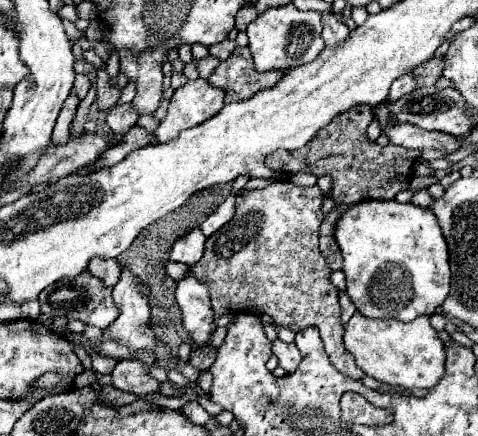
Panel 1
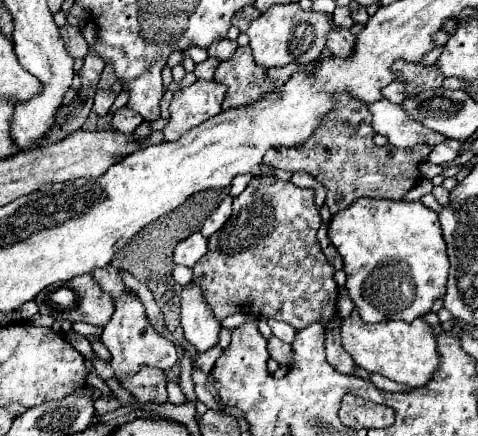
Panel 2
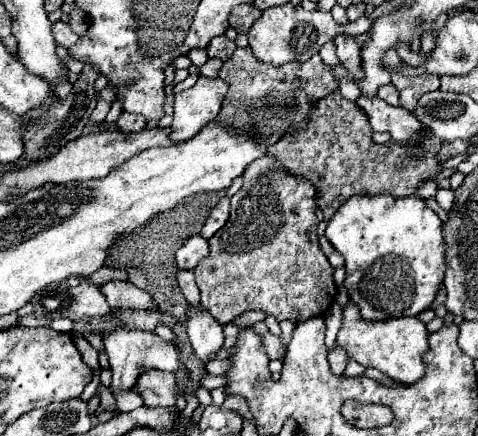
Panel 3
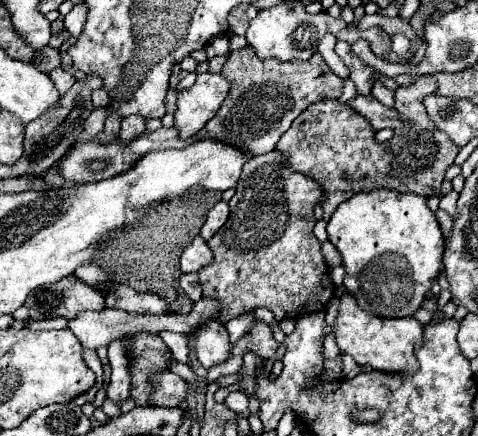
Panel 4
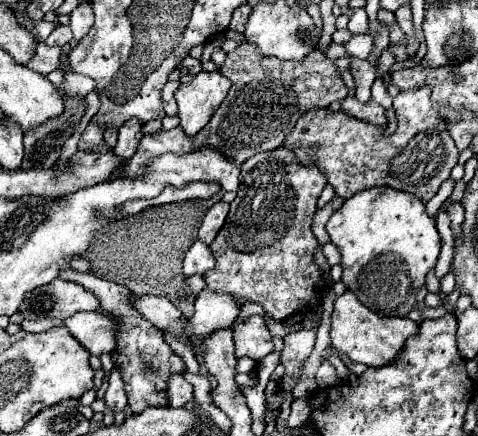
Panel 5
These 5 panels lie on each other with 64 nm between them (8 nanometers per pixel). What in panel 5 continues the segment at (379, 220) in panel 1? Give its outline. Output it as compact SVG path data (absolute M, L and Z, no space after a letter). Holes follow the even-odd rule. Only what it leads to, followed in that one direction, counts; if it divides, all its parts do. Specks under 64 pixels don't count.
M374 186L348 198L342 208L330 216L326 232L342 254L342 282L366 308L372 308L380 316L406 316L414 308L416 292L424 286L426 274L434 270L442 248L436 220L426 214L424 202L412 194L396 192L388 186Z

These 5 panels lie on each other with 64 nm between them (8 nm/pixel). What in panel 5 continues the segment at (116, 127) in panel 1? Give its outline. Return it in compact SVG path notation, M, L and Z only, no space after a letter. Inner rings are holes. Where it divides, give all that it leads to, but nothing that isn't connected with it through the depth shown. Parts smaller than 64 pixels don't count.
M130 118L128 124L124 124L124 128L120 128L118 132L118 144L114 148L114 154L118 158L132 156L132 152L136 152L136 144L140 136L142 136L142 122L136 118Z

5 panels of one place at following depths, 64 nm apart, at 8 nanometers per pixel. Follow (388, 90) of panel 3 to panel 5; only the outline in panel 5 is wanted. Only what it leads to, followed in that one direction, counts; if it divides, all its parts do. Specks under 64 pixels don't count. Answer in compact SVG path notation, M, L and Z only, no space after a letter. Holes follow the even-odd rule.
M380 78L372 86L372 100L376 100L384 108L390 108L392 106L392 96L388 94L388 90L386 90L386 86L384 86L384 82Z

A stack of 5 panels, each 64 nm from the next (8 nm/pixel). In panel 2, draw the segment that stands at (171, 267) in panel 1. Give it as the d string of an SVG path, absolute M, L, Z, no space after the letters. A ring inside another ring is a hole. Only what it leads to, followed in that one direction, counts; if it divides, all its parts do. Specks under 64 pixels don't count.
M174 266L174 268L172 268L172 278L174 278L180 286L190 284L190 280L192 280L192 270L186 268L186 266Z

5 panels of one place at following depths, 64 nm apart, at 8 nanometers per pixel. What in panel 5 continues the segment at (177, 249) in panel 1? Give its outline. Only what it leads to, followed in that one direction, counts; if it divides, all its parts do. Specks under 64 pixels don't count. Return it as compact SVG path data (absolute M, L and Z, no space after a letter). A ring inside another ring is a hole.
M196 240L196 242L190 246L190 250L186 252L186 256L184 256L184 264L182 264L184 274L186 274L186 276L204 274L204 272L210 270L212 266L214 266L214 256L212 256L208 244Z

